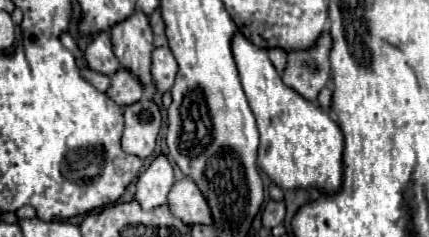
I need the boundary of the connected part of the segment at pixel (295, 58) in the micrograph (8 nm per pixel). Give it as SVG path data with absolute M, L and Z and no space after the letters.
M323 32L309 50L287 52L287 66L281 72L281 80L297 90L303 98L315 102L319 92L331 80L331 46L329 32Z

